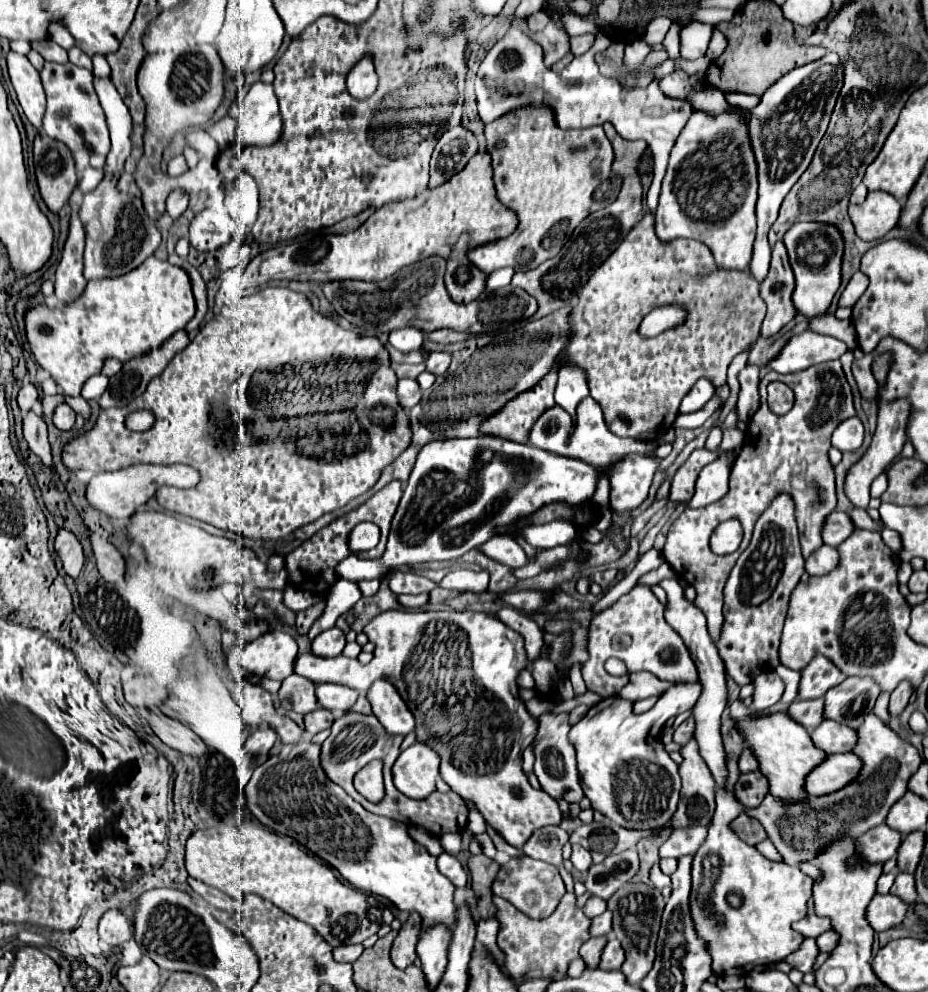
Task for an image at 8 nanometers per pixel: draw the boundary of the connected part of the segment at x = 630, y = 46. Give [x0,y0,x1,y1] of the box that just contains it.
[624,40,652,72]

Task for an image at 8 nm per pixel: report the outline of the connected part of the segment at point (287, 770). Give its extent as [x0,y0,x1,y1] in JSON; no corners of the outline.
[244,744,456,926]

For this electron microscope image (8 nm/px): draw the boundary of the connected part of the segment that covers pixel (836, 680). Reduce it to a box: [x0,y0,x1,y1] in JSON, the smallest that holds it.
[798,656,846,700]

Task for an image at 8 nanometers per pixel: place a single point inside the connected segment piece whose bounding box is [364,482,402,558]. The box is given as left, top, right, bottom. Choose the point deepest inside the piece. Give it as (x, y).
(383, 504)

